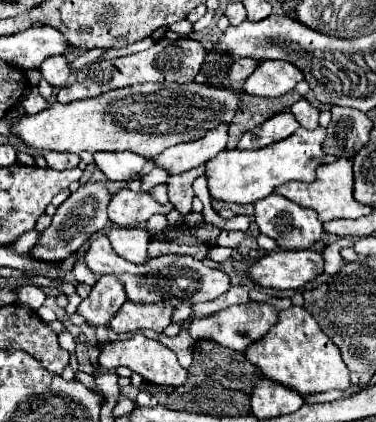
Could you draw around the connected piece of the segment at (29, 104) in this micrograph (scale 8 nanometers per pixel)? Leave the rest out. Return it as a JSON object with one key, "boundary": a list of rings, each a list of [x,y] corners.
{"boundary":[[[29,87],[23,101],[21,101],[21,105],[23,105],[27,115],[35,115],[35,113],[41,113],[47,107],[47,101],[39,95],[37,87]]]}

